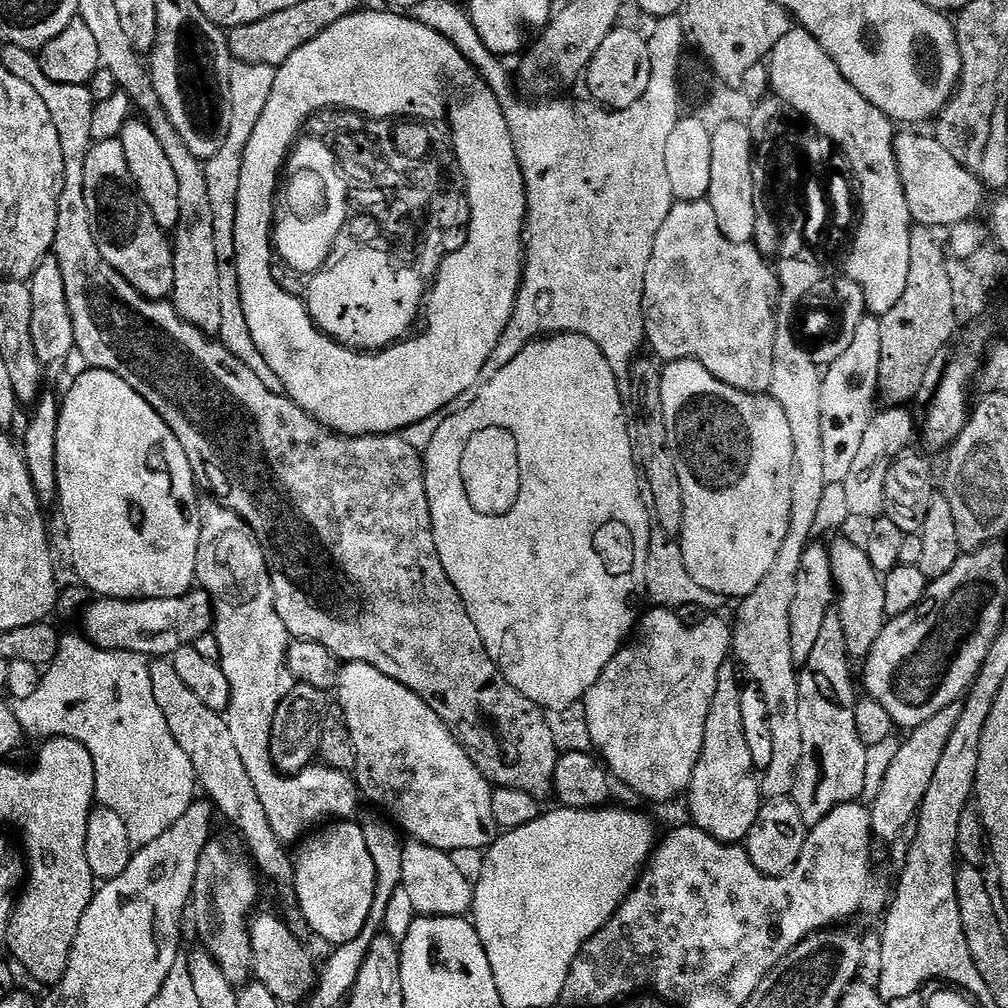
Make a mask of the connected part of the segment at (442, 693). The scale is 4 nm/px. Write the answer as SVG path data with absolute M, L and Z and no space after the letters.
M87 215L67 217L56 231L56 242L54 245L54 259L62 270L62 282L66 290L66 302L72 315L74 326L74 338L76 339L75 349L82 351L83 357L89 362L90 368L101 368L107 372L118 374L122 382L126 382L135 392L142 394L150 406L154 406L156 413L170 426L170 430L182 442L186 450L186 458L190 458L190 466L196 472L197 477L213 492L215 499L231 512L236 512L247 524L252 526L254 532L268 535L267 543L276 547L276 556L280 561L275 561L271 569L272 586L276 609L286 622L286 628L291 637L297 641L309 640L326 646L336 655L341 662L354 664L369 664L374 670L382 670L386 678L394 678L402 686L414 690L438 718L460 741L465 750L470 754L474 766L487 780L496 788L513 788L514 790L526 790L526 794L535 796L537 800L547 801L547 796L553 795L552 783L554 782L554 770L562 755L559 748L554 746L554 737L550 734L550 726L545 709L538 707L530 698L526 698L498 670L498 666L486 654L486 646L482 646L482 634L478 634L478 626L470 614L466 614L466 606L454 590L454 582L446 574L442 566L442 558L438 558L438 546L434 542L434 530L432 529L432 515L430 514L430 502L424 485L424 457L410 442L406 442L403 435L389 434L386 436L341 436L339 432L332 432L326 425L319 424L314 417L306 410L302 410L294 401L279 392L266 390L262 386L262 378L250 370L230 350L220 343L219 339L209 338L202 330L190 326L172 307L171 303L162 300L147 300L142 293L134 290L106 258L102 258L102 250L98 250L98 242L92 233L92 225L88 222Z

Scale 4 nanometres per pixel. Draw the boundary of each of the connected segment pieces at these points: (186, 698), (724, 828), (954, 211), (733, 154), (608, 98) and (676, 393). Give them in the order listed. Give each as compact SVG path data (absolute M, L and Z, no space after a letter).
M156 658L151 661L151 665L150 682L154 682L154 698L158 698L158 706L161 707L162 714L166 714L166 722L178 746L182 746L190 762L194 762L196 778L203 795L212 801L219 815L221 812L248 839L247 855L261 873L264 871L266 875L272 876L277 890L280 891L281 902L288 907L288 927L294 935L307 937L310 929L304 911L296 902L296 866L293 857L278 838L278 834L270 827L270 818L266 818L262 802L258 802L254 782L250 782L250 774L246 774L246 766L242 766L242 757L238 754L233 735L230 734L227 719L221 713L210 710L210 706L206 706L206 702L202 702L198 694L194 694L194 690L186 686L186 682L182 682L178 670L174 670L171 659Z
M729 662L718 670L718 686L714 690L714 702L710 702L710 714L706 714L706 734L702 742L702 754L694 766L692 781L686 793L691 823L706 830L706 834L723 844L740 844L750 834L762 805L760 782L754 771L749 745L746 743L742 720L742 684L736 681L738 668Z
M904 130L897 135L896 161L913 221L925 228L947 230L964 220L973 219L983 206L986 195L979 175L954 162L950 150L942 150L935 135L915 136L912 132L915 131Z
M742 121L723 123L712 130L712 157L710 158L710 190L707 200L714 206L718 217L718 230L730 238L730 242L751 244L756 229L756 176L752 173L754 149L747 123Z
M617 26L598 46L598 54L588 64L586 81L591 99L597 105L608 110L619 110L634 106L646 94L646 86L650 86L650 50L647 39L639 36L632 28Z
M673 360L663 365L662 414L668 428L676 473L682 482L684 521L678 533L682 558L690 578L725 598L748 596L774 566L786 530L790 530L792 473L796 466L794 434L786 410L770 394L743 392L726 386L696 360Z

